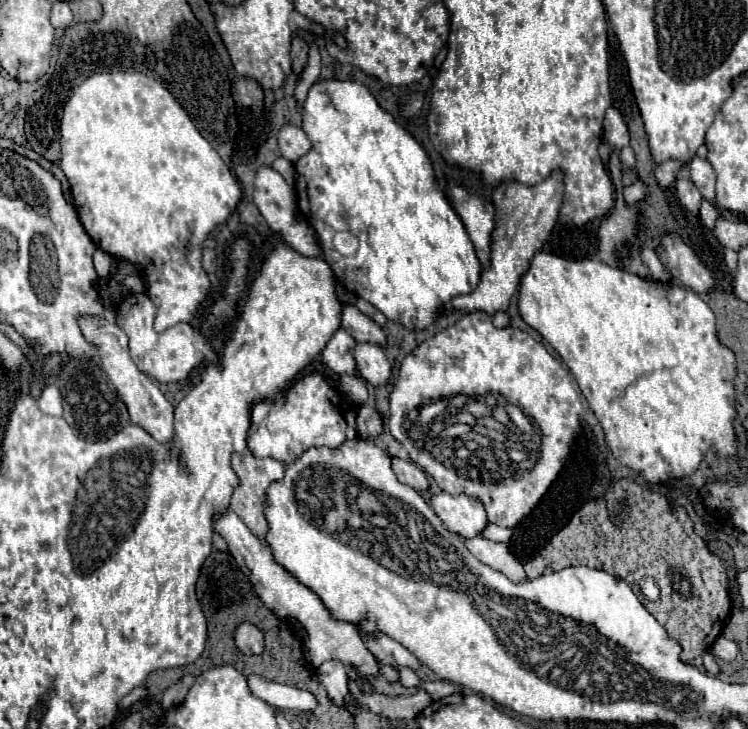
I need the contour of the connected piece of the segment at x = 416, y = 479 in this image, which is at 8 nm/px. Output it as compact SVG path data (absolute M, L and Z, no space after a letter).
M392 457L392 471L398 477L398 481L404 483L404 485L410 485L410 487L414 487L418 491L428 491L430 489L424 471L418 465L414 465L412 461Z

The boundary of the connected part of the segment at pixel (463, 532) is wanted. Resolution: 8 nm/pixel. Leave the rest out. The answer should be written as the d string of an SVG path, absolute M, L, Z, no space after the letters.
M444 491L430 493L430 507L440 517L444 527L464 539L484 531L488 519L482 503L470 495L448 495Z

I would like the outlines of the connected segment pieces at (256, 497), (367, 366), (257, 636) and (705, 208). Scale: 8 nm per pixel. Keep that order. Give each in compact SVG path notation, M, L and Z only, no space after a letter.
M250 451L244 455L232 455L232 469L236 471L240 485L234 489L232 493L232 501L230 501L230 509L246 523L246 527L254 533L254 537L258 537L260 541L264 541L266 533L268 533L268 521L264 517L264 503L266 503L266 489L270 483L280 481L284 477L286 471L286 463L276 461L276 459L260 459L254 457Z
M356 343L354 347L354 361L358 367L358 373L372 385L382 385L390 377L390 363L384 355L384 351L378 345L372 343Z
M242 623L236 633L240 635L240 641L236 643L240 651L244 651L246 655L262 653L264 635L262 635L262 631L260 631L256 625L252 625L252 623Z
M702 201L702 205L700 205L700 219L710 227L710 229L714 229L714 223L716 223L716 219L718 219L718 211L716 211L716 207L710 203L710 201Z

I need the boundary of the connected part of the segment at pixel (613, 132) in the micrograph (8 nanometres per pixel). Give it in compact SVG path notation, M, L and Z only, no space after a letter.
M610 107L606 111L606 119L604 119L604 141L608 141L616 149L626 147L628 141L630 141L628 127L626 127L622 115L614 107Z

